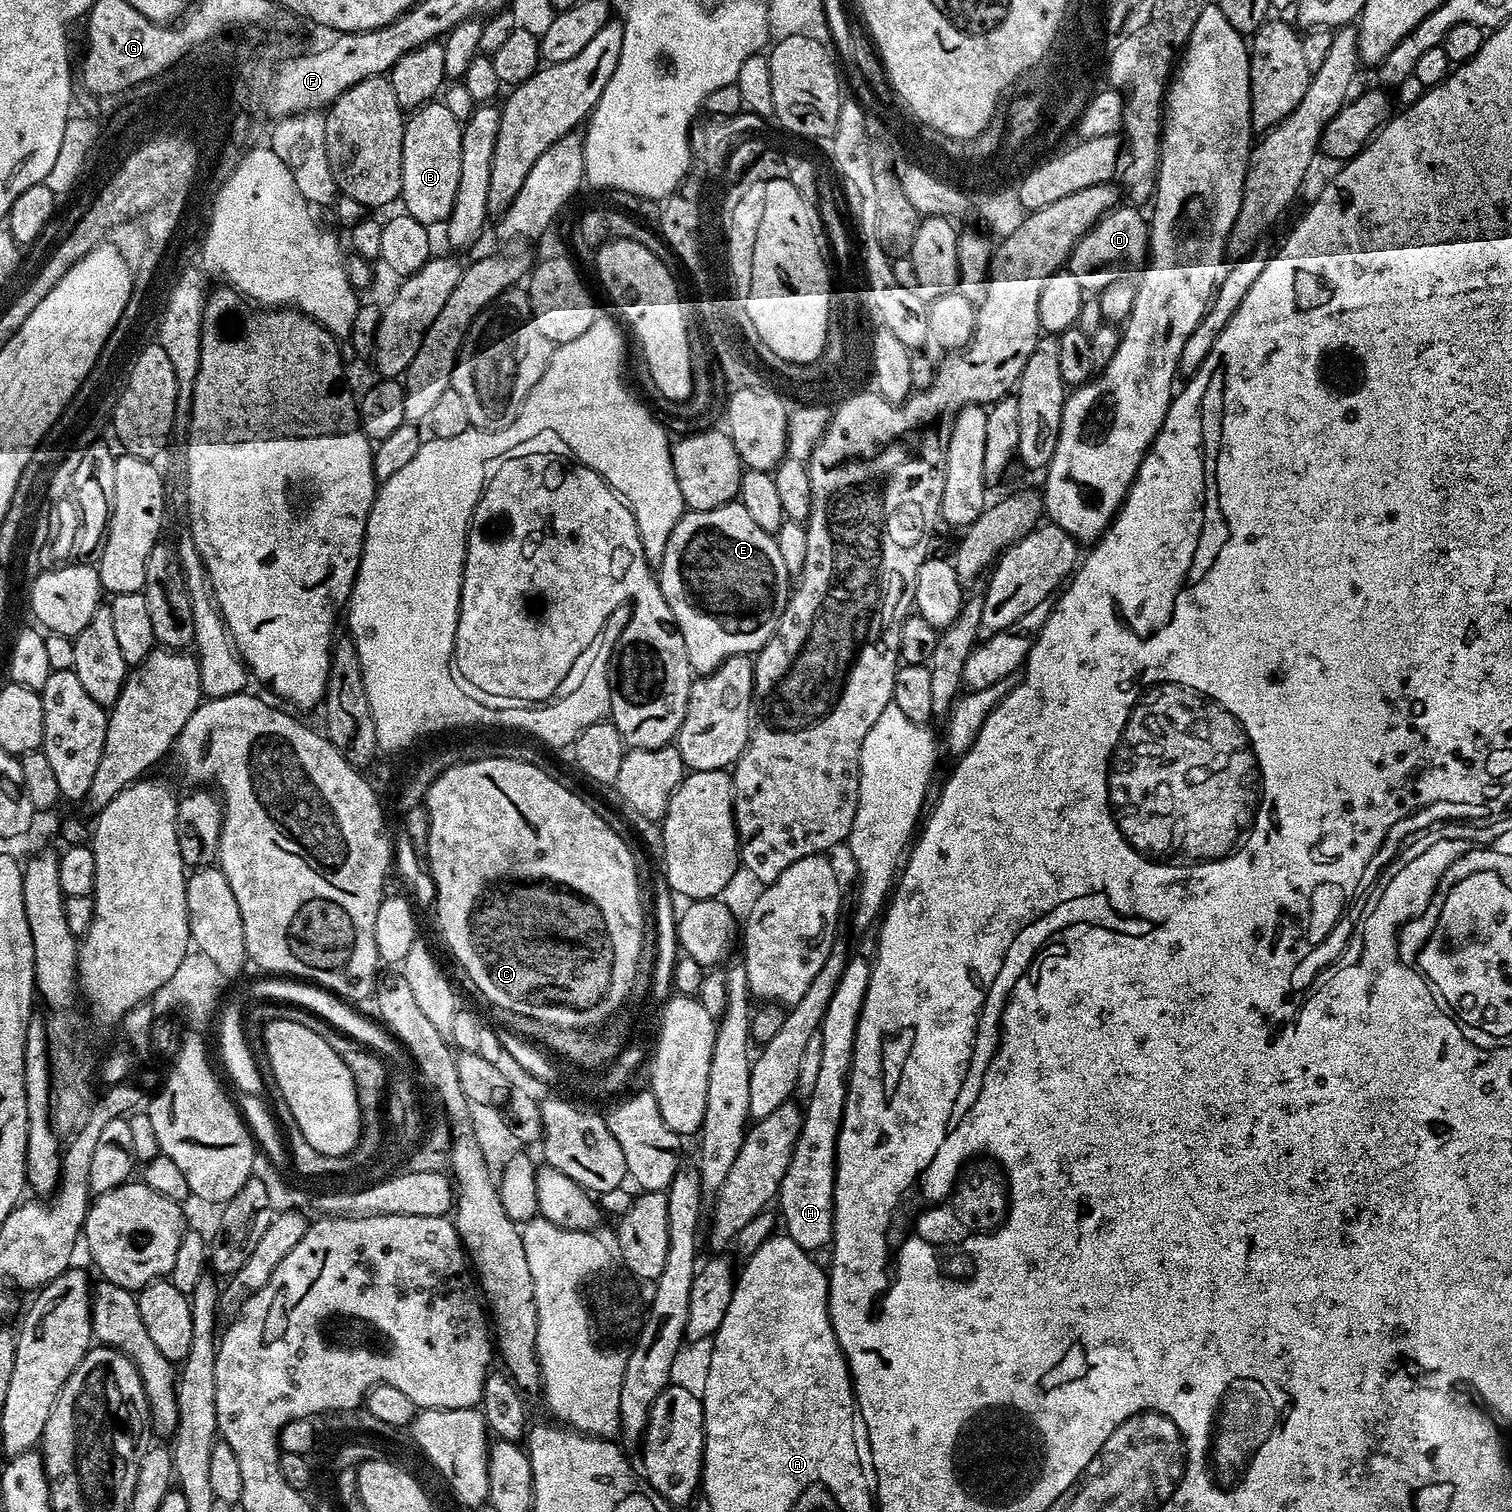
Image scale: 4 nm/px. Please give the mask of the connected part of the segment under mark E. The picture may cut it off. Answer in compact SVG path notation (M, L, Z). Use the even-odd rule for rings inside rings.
M733 502L718 506L714 510L685 511L674 526L674 530L667 533L665 540L668 541L664 544L664 557L660 560L660 572L658 568L660 593L664 595L666 606L670 606L672 611L672 624L682 634L682 638L686 642L686 654L690 658L690 666L693 670L711 670L717 668L726 658L752 656L759 652L762 646L766 646L768 639L776 632L776 627L786 610L790 595L790 573L786 570L786 562L782 562L782 554L778 550L775 535L762 530L762 526L758 526L758 522L754 522L754 518L750 518L750 513L746 511L744 504Z

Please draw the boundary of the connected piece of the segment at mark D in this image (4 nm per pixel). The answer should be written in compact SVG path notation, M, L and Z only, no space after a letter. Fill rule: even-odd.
M1117 206L1104 213L1079 240L1076 241L1075 246L1072 247L1072 254L1066 261L1067 271L1074 274L1074 278L1078 278L1078 286L1084 289L1088 294L1099 294L1106 287L1107 284L1114 282L1122 276L1125 271L1123 268L1132 268L1143 265L1148 254L1148 225L1149 221L1146 219L1139 207Z

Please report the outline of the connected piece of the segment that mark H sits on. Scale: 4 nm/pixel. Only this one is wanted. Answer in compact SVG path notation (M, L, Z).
M849 955L848 964L842 970L842 978L838 978L838 986L830 997L830 1006L826 1006L826 1014L818 1031L820 1065L816 1068L812 1097L808 1100L808 1109L805 1107L802 1112L800 1133L790 1158L790 1166L786 1166L786 1174L782 1174L778 1216L783 1231L809 1254L816 1254L819 1248L827 1249L832 1243L836 1143L846 1106L848 1074L852 1071L852 1049L856 1047L858 1018L866 990L870 986L872 966L873 961L869 957L867 960L864 956Z

